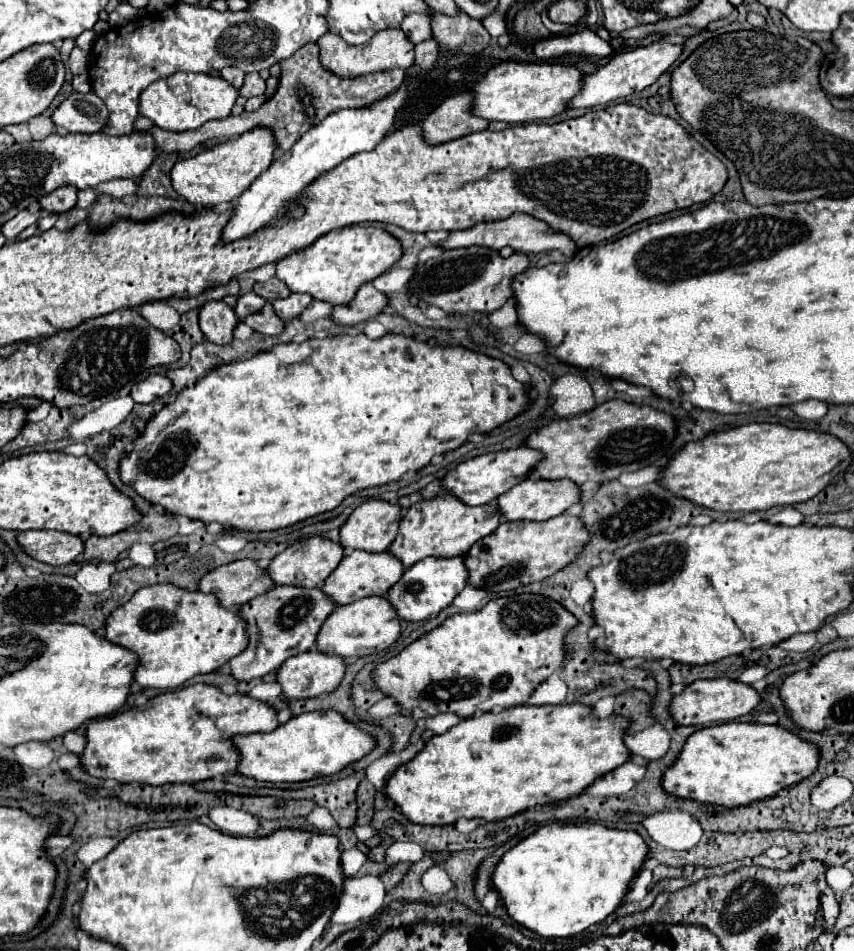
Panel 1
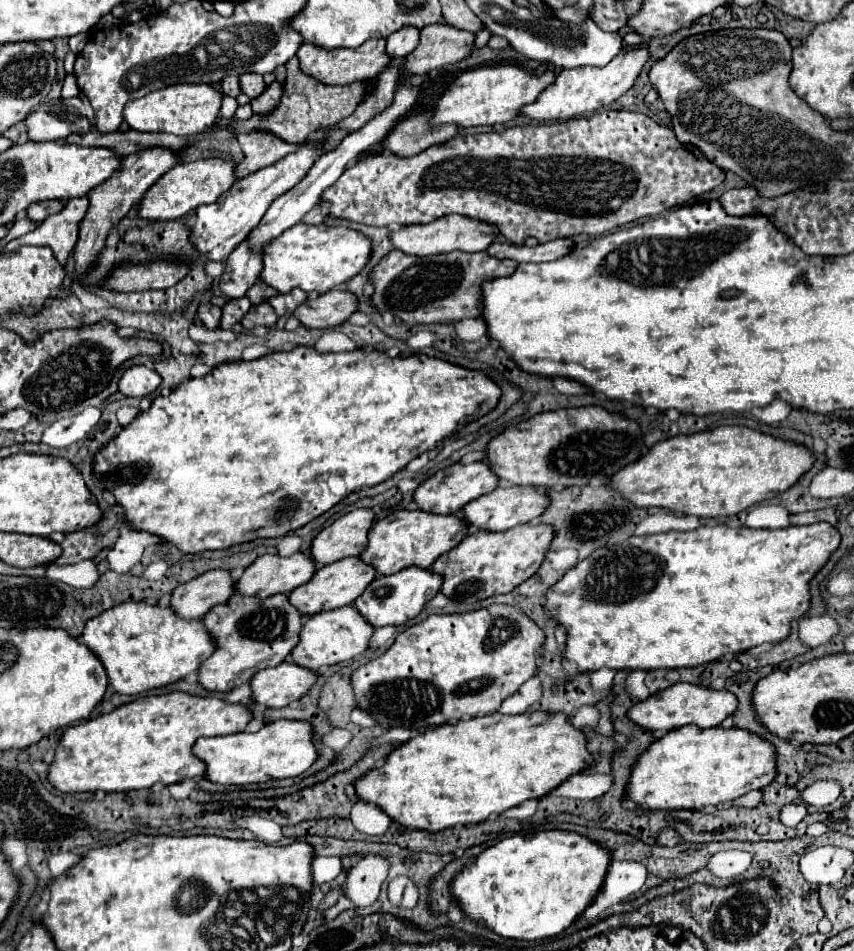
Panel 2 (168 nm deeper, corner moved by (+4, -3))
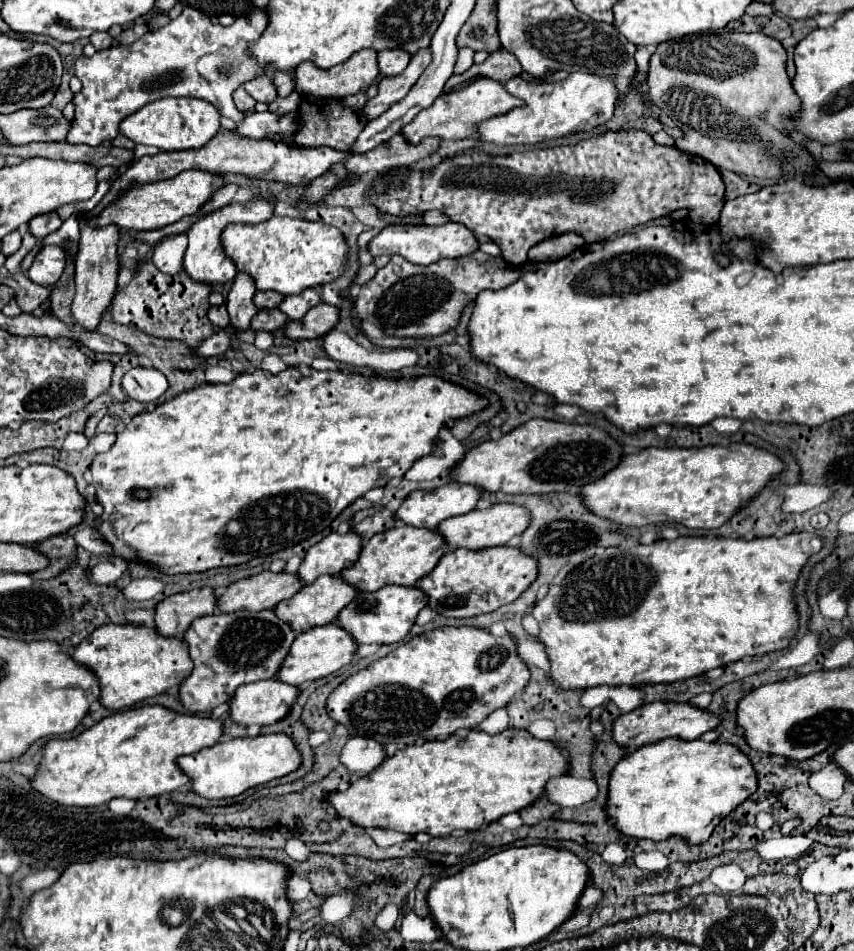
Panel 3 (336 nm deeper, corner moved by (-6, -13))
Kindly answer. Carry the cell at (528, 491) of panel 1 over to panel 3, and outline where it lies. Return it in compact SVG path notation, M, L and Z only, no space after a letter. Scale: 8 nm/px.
M497 503L497 505L491 505L487 509L475 509L475 511L451 517L451 519L443 521L437 529L447 539L449 549L459 549L459 547L485 549L485 547L505 545L515 535L521 535L529 527L529 523L531 523L531 513L525 507L513 505L513 503Z

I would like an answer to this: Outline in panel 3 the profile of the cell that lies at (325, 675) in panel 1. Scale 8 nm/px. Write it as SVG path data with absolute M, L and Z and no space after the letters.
M281 679L241 685L233 695L231 719L241 725L271 725L283 719L299 697L299 687Z

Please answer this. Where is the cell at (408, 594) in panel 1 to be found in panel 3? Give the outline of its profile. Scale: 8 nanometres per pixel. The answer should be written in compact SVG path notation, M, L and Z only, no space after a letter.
M387 585L379 591L363 591L355 597L355 603L349 603L339 617L337 623L355 637L359 645L363 643L399 643L403 641L411 627L415 625L415 617L421 609L429 605L427 595L419 587L403 587L403 585Z

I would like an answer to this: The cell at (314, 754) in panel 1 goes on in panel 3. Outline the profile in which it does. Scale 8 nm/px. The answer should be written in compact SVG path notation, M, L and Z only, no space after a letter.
M285 733L273 735L257 735L245 739L229 739L221 741L213 747L201 749L197 753L179 757L179 767L187 773L193 781L193 791L207 799L227 799L237 797L243 791L269 783L273 779L285 777L301 767L303 759L299 749L295 747L293 739Z

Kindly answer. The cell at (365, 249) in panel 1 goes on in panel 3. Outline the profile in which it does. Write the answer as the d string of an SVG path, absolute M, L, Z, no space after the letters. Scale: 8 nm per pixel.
M279 215L259 225L229 225L223 231L223 245L237 269L249 273L261 291L277 291L281 295L299 295L305 289L333 283L343 275L349 253L347 239L339 229Z

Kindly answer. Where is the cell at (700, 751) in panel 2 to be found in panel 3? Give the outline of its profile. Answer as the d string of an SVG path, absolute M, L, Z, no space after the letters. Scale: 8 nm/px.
M663 739L659 743L639 747L619 761L611 773L607 813L617 821L617 829L629 837L661 841L671 835L681 835L689 839L689 843L703 843L723 817L757 791L757 783L757 773L749 757L739 747L731 747L731 743Z

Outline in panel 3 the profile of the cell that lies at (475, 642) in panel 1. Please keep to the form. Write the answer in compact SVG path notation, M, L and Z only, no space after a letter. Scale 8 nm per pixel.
M437 627L433 631L427 631L427 633L421 633L417 637L413 637L409 643L397 647L393 653L389 653L387 657L371 663L367 669L361 669L357 671L355 675L351 675L347 681L343 681L329 697L327 701L327 713L341 725L347 727L347 731L351 735L363 735L363 737L371 737L379 743L405 743L405 745L419 745L419 743L425 743L425 741L431 741L431 739L437 739L437 737L447 737L447 735L453 735L457 733L459 729L473 729L477 727L483 719L487 719L493 711L501 709L501 707L507 707L509 701L513 699L513 695L517 695L519 691L525 689L525 685L529 683L531 679L531 671L529 667L525 665L525 661L519 657L517 653L517 639L511 637L509 633L503 635L503 637L495 637L491 635L489 631L485 629L479 629L479 627Z

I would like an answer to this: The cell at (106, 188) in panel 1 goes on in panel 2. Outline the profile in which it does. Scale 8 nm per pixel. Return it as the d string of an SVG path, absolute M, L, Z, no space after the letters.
M87 197L67 201L59 213L45 219L35 231L9 241L1 253L11 253L19 245L49 245L57 261L65 267L67 257L71 253L71 249L65 249L65 245L75 245L79 233L79 221L83 219L85 209L87 209Z

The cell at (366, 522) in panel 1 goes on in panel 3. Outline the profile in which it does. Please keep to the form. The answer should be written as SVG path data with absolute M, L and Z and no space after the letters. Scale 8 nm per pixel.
M349 531L345 535L331 533L329 537L321 539L307 551L297 575L305 585L313 583L321 575L339 575L343 569L351 567L359 559L359 551L361 551L359 533L355 531Z

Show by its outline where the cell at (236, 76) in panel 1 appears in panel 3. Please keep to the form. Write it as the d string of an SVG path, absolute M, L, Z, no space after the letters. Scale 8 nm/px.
M239 87L239 89L233 93L233 101L235 101L237 109L239 109L239 111L243 111L243 113L251 111L251 109L253 109L253 105L255 105L255 99L253 99L253 97L243 89L243 87Z

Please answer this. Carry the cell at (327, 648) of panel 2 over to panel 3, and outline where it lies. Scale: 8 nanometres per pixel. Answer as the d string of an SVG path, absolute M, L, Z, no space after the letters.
M335 623L315 627L311 631L297 635L297 639L291 645L291 651L289 651L283 667L279 669L277 677L289 685L301 685L305 681L315 681L315 679L327 677L327 675L339 671L341 667L349 665L353 655L357 653L357 647L359 647L357 641L347 631L343 631L343 627L339 627Z

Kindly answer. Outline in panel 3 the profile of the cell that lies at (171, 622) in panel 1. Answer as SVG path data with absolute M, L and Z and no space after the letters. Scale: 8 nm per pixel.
M131 623L95 629L75 647L73 659L95 671L101 681L99 701L113 711L133 707L149 697L165 693L183 683L193 671L193 659L189 657L189 647L183 639L163 637L155 627Z

